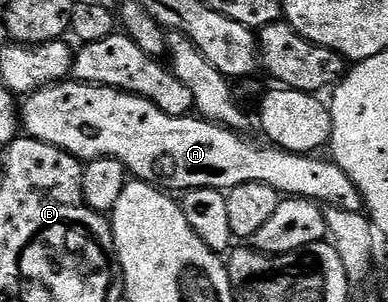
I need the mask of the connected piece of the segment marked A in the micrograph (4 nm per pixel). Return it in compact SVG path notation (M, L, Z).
M68 79L58 85L50 85L47 89L38 89L26 98L27 101L21 105L21 125L25 130L26 136L36 137L38 141L44 141L50 145L56 145L58 149L64 149L67 153L72 153L74 157L79 158L80 162L95 161L98 157L112 157L122 163L124 169L132 178L146 181L148 183L158 182L164 190L167 191L186 191L188 189L221 189L229 190L237 187L241 183L265 183L269 187L273 187L281 195L290 195L293 197L307 197L310 201L317 201L324 206L332 205L338 209L345 211L353 211L354 213L363 213L365 202L361 191L353 183L353 179L349 179L349 175L345 175L345 171L341 171L341 167L336 165L334 160L318 161L320 158L315 155L304 155L301 153L286 153L285 150L278 147L272 147L270 144L254 145L244 134L235 132L234 129L224 129L221 125L215 125L211 121L204 121L195 115L186 117L174 117L173 115L165 115L165 111L161 111L152 101L147 101L143 97L137 97L134 93L123 93L120 89L110 89L108 85L84 85L82 81Z

